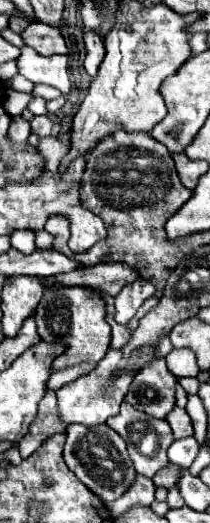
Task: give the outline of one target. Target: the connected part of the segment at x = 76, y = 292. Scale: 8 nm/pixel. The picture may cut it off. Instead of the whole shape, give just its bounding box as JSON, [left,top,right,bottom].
[36,287,110,371]

